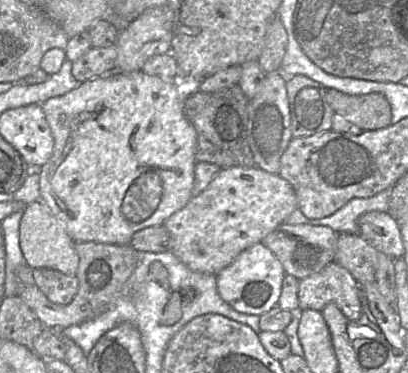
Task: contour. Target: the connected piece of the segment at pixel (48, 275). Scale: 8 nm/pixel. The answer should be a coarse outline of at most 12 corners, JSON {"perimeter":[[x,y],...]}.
{"perimeter":[[33,268],[35,285],[54,304],[69,304],[76,275]]}

